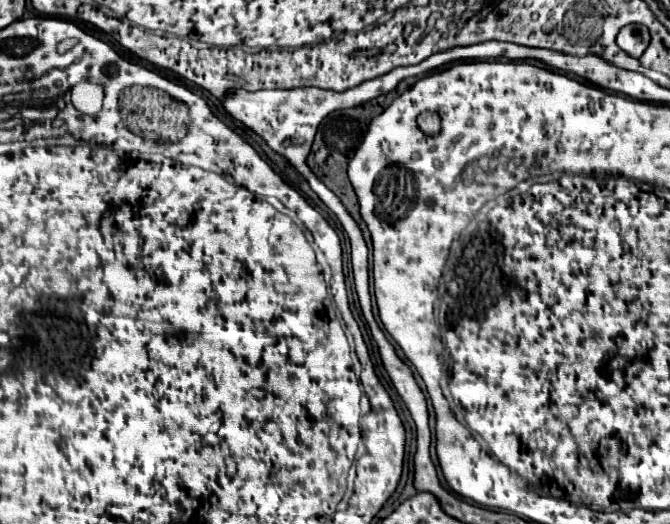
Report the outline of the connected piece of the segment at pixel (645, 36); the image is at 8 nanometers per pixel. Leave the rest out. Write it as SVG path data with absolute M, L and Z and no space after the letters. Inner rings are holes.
M626 25L618 33L616 43L622 51L626 51L628 55L638 59L638 57L642 57L642 53L646 51L646 47L650 43L648 27L644 27L644 25Z

